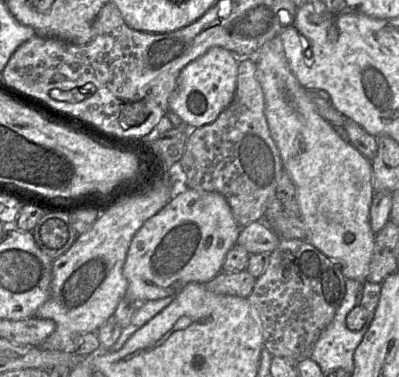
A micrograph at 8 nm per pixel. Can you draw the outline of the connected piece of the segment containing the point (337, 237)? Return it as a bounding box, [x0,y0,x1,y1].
[254,37,376,282]

